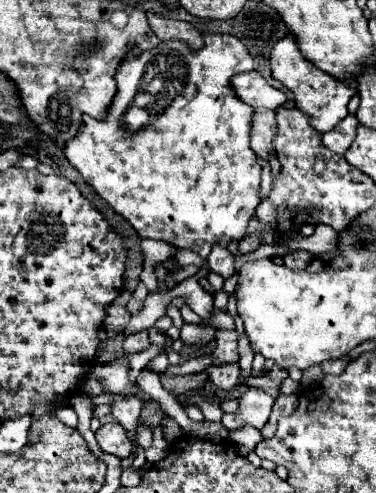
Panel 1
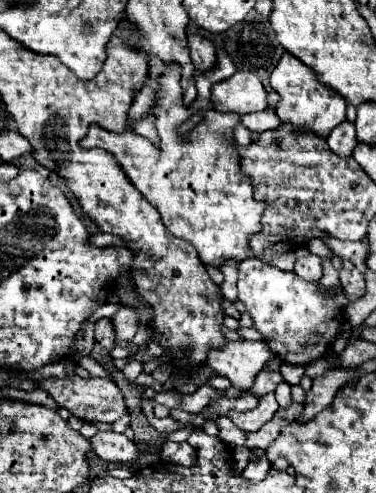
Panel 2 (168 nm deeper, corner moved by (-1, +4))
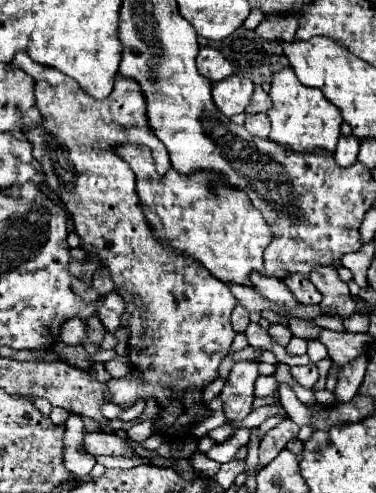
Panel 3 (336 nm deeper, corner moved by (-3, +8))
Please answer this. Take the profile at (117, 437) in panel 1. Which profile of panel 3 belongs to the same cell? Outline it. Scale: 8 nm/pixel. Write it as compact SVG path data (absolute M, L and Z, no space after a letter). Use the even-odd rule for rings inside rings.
M99 430L85 434L85 450L93 456L135 456L127 440L121 440L111 432L105 434Z

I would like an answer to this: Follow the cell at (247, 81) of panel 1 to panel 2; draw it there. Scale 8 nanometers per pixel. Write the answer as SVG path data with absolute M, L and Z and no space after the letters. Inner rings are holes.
M235 72L231 78L217 82L211 90L213 106L223 112L261 112L267 104L267 90L253 72Z

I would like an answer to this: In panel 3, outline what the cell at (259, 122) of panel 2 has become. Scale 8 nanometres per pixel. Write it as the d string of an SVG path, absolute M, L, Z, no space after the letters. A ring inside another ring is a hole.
M255 86L253 96L251 96L251 104L247 106L247 114L259 114L259 112L267 112L271 108L271 98L265 90L261 90L261 86Z

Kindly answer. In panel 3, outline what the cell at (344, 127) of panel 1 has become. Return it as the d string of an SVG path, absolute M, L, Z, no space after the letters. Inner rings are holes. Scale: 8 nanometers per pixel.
M341 136L339 144L333 152L333 158L337 162L337 166L347 168L351 164L357 162L357 154L359 154L359 140L355 140L355 136Z

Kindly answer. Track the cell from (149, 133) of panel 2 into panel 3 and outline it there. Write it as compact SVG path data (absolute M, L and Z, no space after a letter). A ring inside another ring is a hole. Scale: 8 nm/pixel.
M17 54L15 64L19 64L23 72L33 76L37 108L43 112L45 118L45 124L41 124L45 132L27 134L31 136L35 158L43 166L45 182L51 192L59 196L63 208L73 218L75 232L81 238L81 248L87 252L85 260L97 260L101 268L107 268L113 280L113 292L117 292L125 302L121 326L129 332L129 364L139 372L139 378L130 377L130 374L118 379L111 378L107 382L105 394L113 404L121 408L131 408L137 400L157 402L161 410L153 420L155 432L173 440L183 440L187 432L181 430L187 430L197 424L199 418L209 418L213 414L211 408L203 404L203 390L207 384L217 380L219 364L229 354L231 342L235 338L235 332L231 328L231 312L237 300L231 294L229 286L215 280L203 266L181 254L165 254L165 248L159 240L155 240L149 224L131 220L131 192L135 192L135 178L131 168L113 150L125 144L147 146L153 152L153 160L161 176L171 166L163 142L151 132L147 124L145 100L139 92L139 86L135 86L135 82L123 76L117 76L113 92L105 100L97 100L87 96L69 76L63 76L55 68L35 64L27 54Z

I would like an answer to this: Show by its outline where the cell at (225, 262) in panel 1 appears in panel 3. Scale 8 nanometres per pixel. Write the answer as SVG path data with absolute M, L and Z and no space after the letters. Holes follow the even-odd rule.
M237 304L235 310L233 310L231 326L233 326L233 332L245 332L245 328L249 326L249 314L247 314L247 310L241 308L239 304Z

